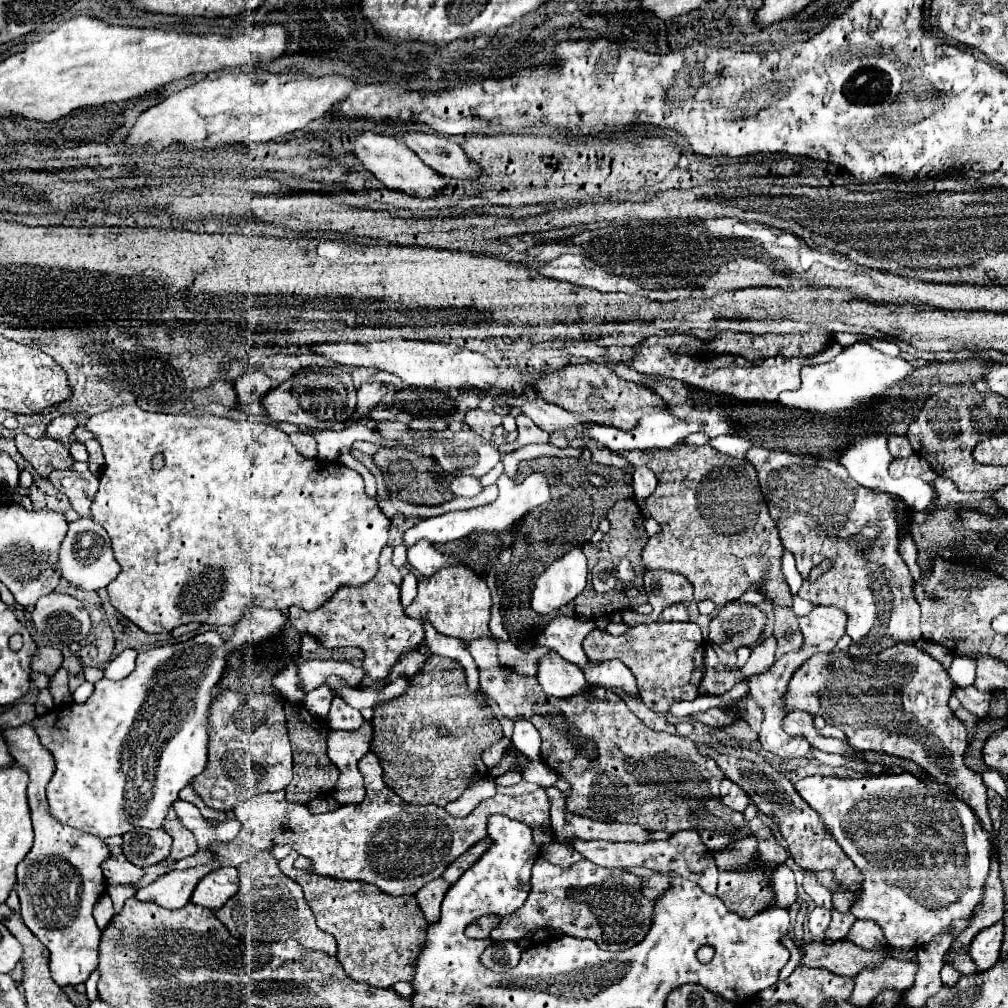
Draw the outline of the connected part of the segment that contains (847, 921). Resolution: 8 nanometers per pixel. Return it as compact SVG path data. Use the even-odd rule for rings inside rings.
M827 906L827 910L831 910L831 924L829 924L825 936L827 936L827 938L845 938L845 934L849 932L849 928L851 928L853 922L855 922L855 916L853 916L851 912L841 914L841 912L837 912L833 906Z

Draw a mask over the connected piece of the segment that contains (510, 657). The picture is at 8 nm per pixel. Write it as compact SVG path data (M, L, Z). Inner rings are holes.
M499 638L497 640L497 658L499 664L507 670L513 670L521 676L535 676L535 660L539 660L539 656L547 656L547 648L539 648L535 646L533 650L529 650L527 654L521 652L513 642L503 642Z

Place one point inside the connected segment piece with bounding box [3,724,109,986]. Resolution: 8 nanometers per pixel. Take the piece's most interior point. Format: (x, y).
(58, 882)

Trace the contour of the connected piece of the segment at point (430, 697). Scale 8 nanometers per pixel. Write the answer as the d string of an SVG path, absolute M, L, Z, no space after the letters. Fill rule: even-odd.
M431 656L431 660L427 660L427 668L409 682L411 688L405 696L375 708L371 752L377 754L381 762L385 784L407 804L445 806L447 802L457 800L471 784L489 776L487 766L481 762L481 752L503 738L503 732L491 712L491 706L487 702L479 702L467 688L465 670L459 662L443 656Z

